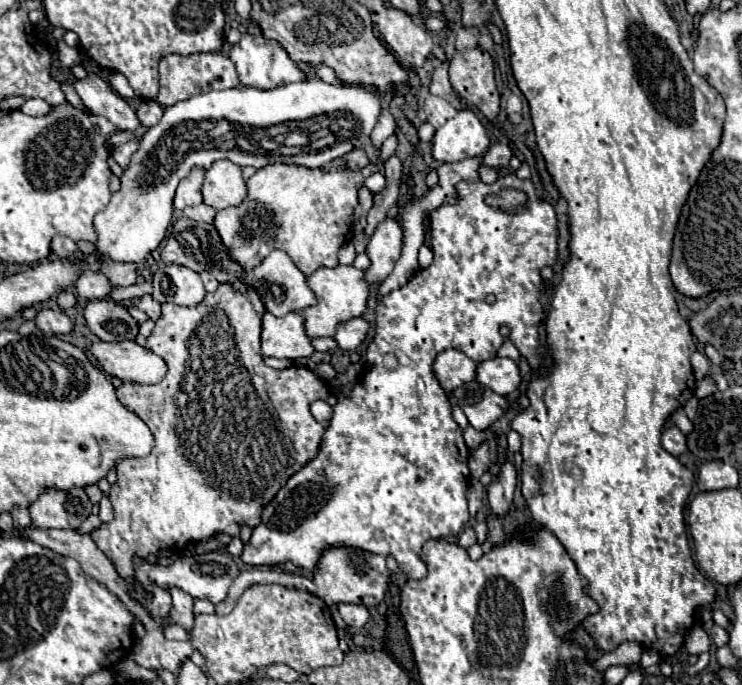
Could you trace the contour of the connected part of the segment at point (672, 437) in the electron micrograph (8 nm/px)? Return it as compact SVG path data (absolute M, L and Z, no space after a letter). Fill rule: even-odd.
M678 427L666 429L666 431L662 433L662 447L664 447L670 455L678 457L680 453L686 451L686 435L684 435Z

